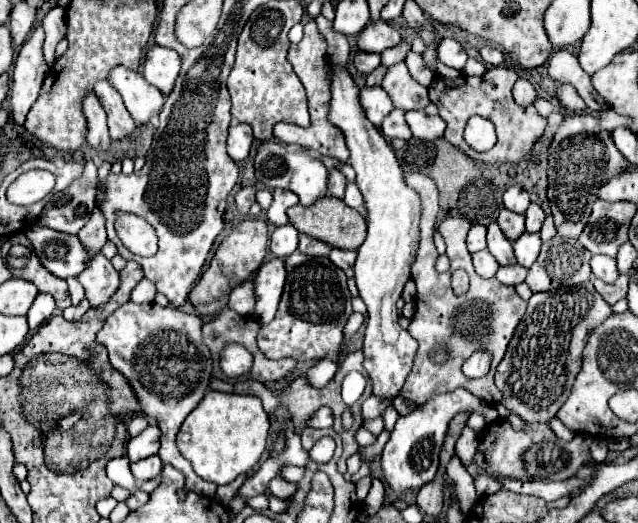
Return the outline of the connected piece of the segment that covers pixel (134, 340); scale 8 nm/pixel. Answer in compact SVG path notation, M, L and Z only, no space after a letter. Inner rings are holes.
M128 301L106 319L104 327L98 333L98 343L108 349L112 367L128 379L142 407L142 413L154 419L160 427L160 459L174 465L186 475L186 489L198 495L212 497L216 493L216 485L198 479L198 475L194 475L190 463L186 463L174 443L182 421L202 401L212 381L212 355L202 343L202 325L202 317L184 313L172 305L160 307L156 303Z

